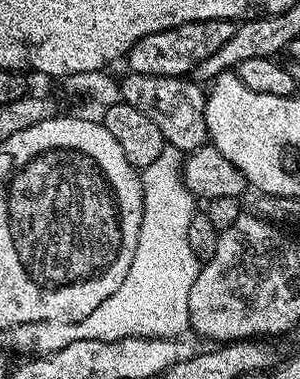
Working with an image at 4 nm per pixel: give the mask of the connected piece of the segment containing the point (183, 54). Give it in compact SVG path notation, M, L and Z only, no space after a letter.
M192 20L171 30L159 30L159 34L147 34L147 38L139 38L139 42L131 46L128 71L148 76L188 77L203 58L211 58L215 50L225 45L236 29L237 24L231 20Z

